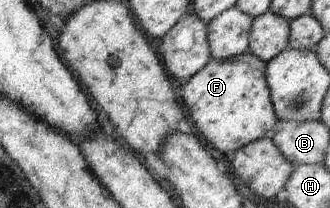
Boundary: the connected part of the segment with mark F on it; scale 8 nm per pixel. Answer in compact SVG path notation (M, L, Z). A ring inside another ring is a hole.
M247 51L231 59L213 58L201 71L182 83L180 101L186 109L190 125L201 131L207 143L221 153L237 151L248 143L268 137L278 122L266 80L267 64Z

